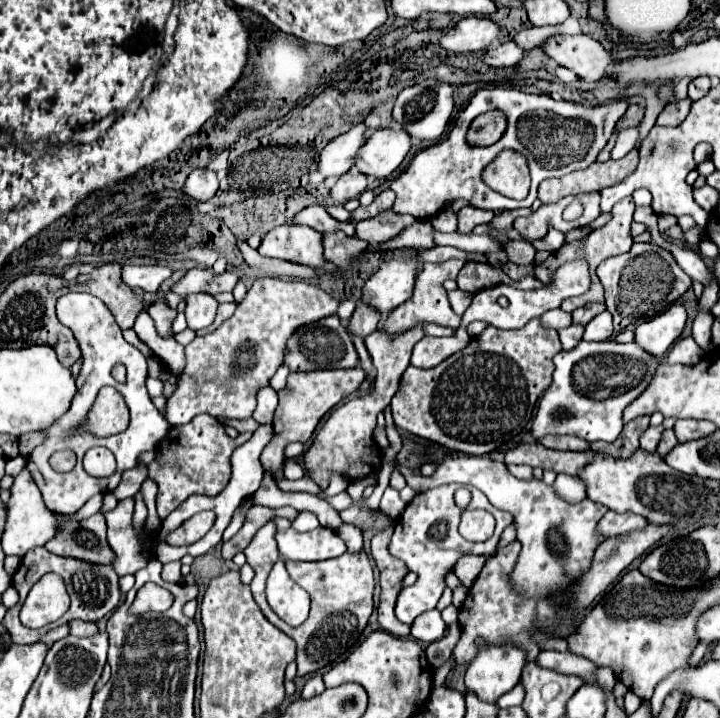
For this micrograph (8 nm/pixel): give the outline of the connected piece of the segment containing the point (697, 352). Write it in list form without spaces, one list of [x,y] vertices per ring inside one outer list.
[[[682,337],[678,339],[678,343],[672,347],[672,351],[668,353],[666,361],[668,363],[682,363],[682,365],[694,365],[702,359],[702,349],[698,347],[698,343],[692,337]]]

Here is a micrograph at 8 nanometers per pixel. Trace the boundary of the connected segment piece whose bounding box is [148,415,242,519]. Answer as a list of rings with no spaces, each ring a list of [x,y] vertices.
[[[198,415],[186,425],[172,427],[156,447],[160,459],[148,465],[148,477],[158,483],[158,517],[164,519],[170,515],[190,495],[218,495],[230,481],[230,455],[240,443],[242,437],[228,437],[224,425],[210,415]]]

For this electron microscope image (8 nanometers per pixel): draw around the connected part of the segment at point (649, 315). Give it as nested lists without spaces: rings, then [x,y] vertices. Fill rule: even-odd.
[[[634,243],[628,253],[602,261],[596,269],[596,275],[604,285],[606,309],[614,317],[616,331],[646,319],[654,319],[692,287],[692,279],[682,271],[674,257],[670,257],[666,249],[658,249],[654,243]]]

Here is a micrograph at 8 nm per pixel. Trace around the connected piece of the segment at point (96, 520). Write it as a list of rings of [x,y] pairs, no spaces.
[[[102,513],[80,523],[64,523],[56,537],[46,543],[46,549],[54,555],[90,561],[94,565],[112,565],[114,561],[114,551],[106,541],[106,521]]]

